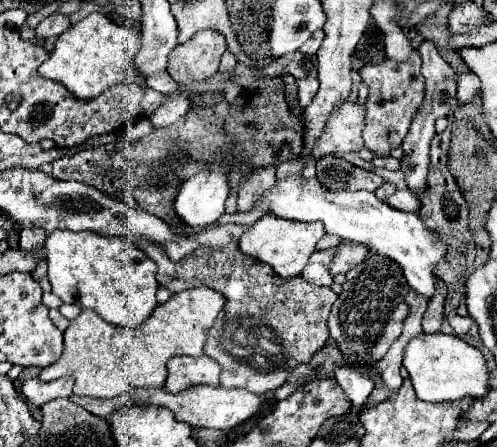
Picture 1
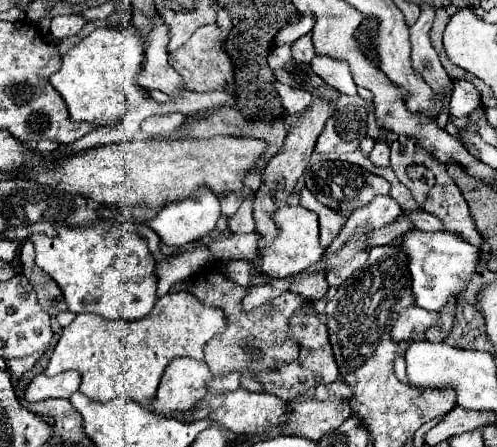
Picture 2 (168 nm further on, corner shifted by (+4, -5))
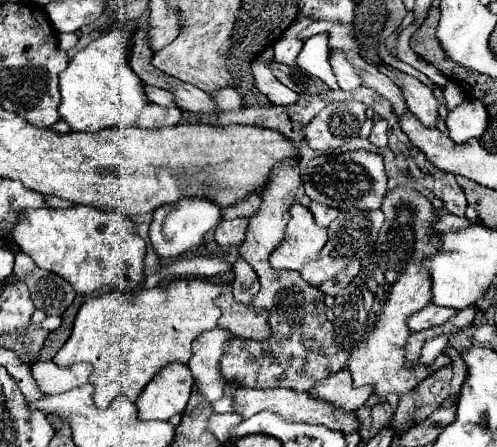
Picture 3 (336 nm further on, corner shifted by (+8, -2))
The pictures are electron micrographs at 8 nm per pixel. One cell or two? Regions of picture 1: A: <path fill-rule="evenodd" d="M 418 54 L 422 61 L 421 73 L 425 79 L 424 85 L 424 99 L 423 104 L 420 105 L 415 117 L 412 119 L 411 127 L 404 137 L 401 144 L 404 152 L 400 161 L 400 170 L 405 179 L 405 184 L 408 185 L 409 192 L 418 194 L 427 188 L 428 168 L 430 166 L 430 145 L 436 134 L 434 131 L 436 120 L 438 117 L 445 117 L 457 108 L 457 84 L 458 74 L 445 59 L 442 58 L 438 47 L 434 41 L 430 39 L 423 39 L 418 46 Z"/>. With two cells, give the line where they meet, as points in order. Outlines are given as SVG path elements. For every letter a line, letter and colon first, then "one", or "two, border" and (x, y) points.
A: one

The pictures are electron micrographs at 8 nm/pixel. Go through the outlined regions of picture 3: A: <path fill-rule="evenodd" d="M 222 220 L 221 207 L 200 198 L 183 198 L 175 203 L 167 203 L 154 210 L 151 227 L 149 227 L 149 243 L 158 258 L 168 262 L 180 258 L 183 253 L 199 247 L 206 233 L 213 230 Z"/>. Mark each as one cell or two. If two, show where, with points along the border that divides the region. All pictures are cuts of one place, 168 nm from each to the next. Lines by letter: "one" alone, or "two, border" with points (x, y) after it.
A: one

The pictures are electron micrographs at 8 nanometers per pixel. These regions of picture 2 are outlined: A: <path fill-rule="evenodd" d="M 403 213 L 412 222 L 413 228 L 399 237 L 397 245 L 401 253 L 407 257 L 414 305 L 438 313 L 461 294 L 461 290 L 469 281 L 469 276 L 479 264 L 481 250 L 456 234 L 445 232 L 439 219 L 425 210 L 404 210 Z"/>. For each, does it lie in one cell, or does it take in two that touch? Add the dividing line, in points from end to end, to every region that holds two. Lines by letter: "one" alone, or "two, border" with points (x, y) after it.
A: two, border (413, 228), (428, 230), (443, 231)

